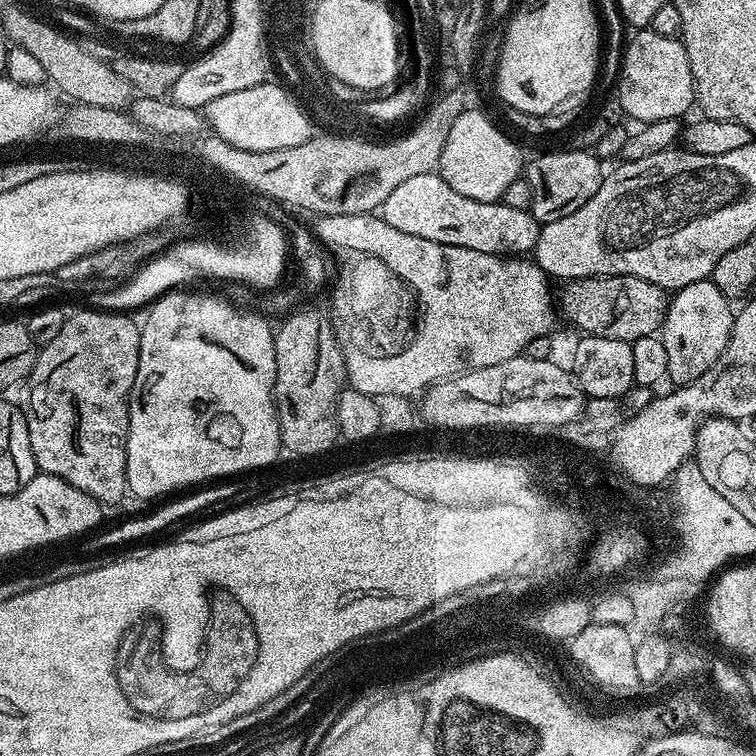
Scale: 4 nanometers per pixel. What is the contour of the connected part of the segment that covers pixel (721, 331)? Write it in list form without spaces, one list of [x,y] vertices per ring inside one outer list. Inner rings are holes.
[[[710,278],[681,288],[671,297],[662,339],[666,346],[668,380],[673,385],[689,384],[694,382],[694,378],[702,378],[702,374],[722,358],[732,333],[733,319],[733,301],[726,299]]]

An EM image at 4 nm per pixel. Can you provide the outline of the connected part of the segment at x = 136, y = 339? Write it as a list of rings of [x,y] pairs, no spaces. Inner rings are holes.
[[[87,310],[88,312],[72,312],[68,321],[62,326],[62,331],[57,334],[49,344],[39,349],[36,365],[26,381],[28,393],[22,399],[26,426],[30,434],[30,450],[36,459],[36,467],[43,475],[57,476],[70,486],[78,486],[86,494],[90,494],[101,505],[116,504],[128,492],[128,403],[134,390],[134,378],[138,374],[138,354],[140,353],[140,324],[132,321],[131,315],[121,314],[119,311]]]

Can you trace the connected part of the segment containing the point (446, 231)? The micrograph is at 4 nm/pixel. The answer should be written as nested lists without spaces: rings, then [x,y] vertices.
[[[435,171],[414,174],[390,190],[390,198],[382,206],[382,215],[394,230],[402,230],[402,234],[414,234],[418,238],[430,238],[430,242],[448,243],[450,246],[462,246],[471,250],[482,250],[482,254],[495,256],[523,257],[531,253],[538,242],[540,233],[539,222],[532,217],[528,210],[513,210],[502,202],[478,202],[474,198],[466,198],[466,194],[458,194]]]

